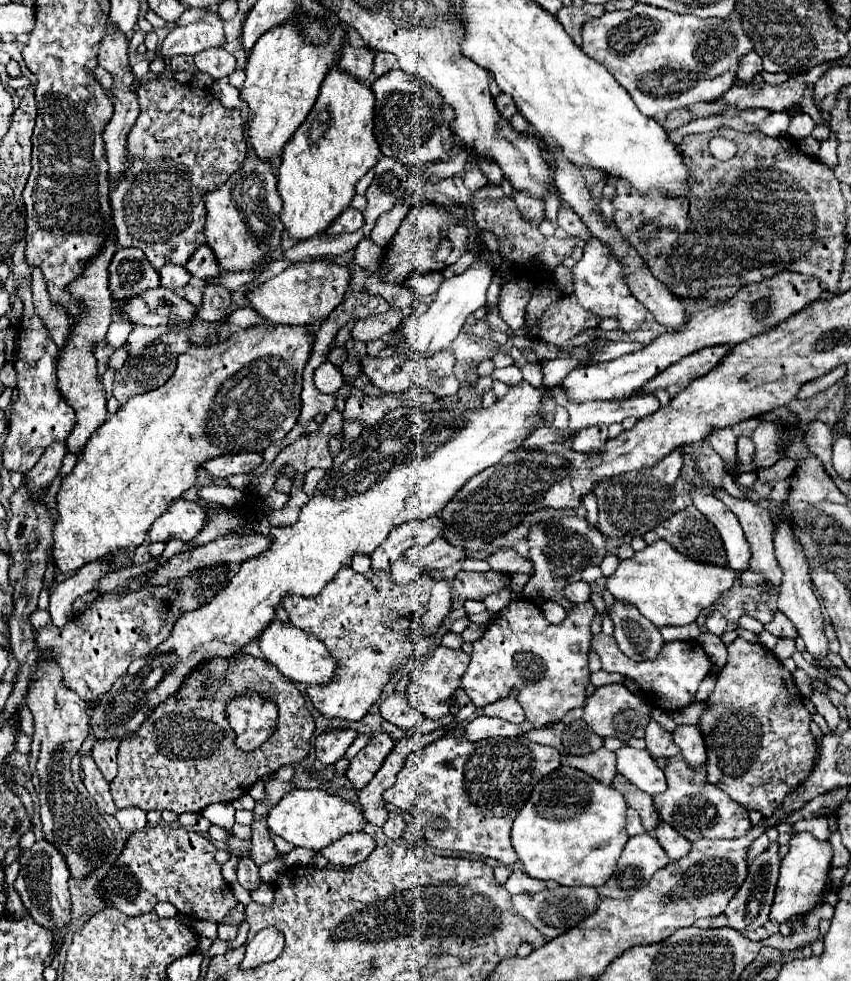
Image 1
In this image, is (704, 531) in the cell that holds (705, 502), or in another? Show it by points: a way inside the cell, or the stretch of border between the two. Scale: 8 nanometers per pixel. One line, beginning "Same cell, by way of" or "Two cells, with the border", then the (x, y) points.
Two cells, with the border (692, 504), (715, 526), (715, 529), (717, 529), (717, 531), (720, 533), (722, 542), (725, 546), (725, 551), (727, 552), (728, 566)

